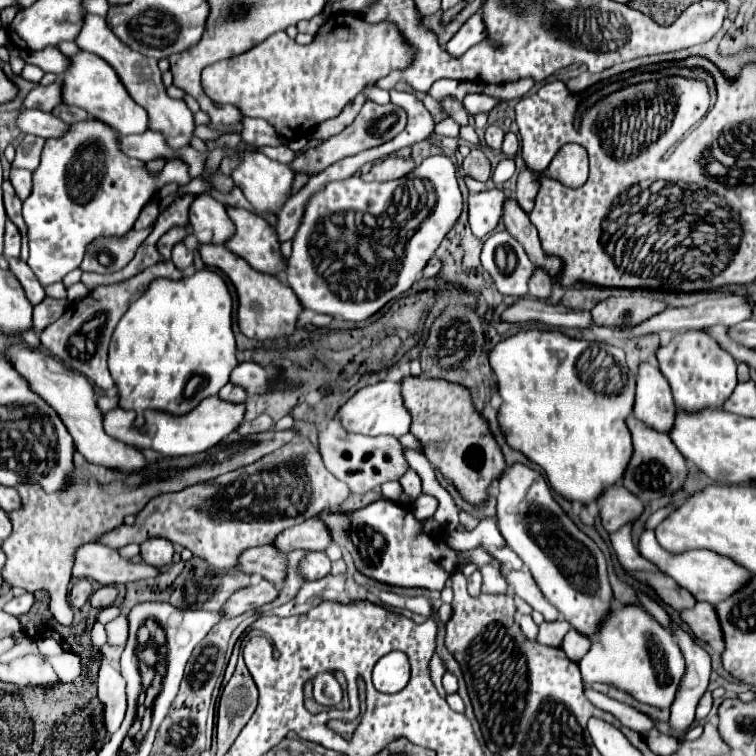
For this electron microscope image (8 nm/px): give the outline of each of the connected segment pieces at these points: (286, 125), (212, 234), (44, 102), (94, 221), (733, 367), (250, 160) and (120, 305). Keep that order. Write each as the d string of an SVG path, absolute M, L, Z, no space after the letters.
M335 14L321 26L311 44L297 46L295 40L291 40L285 32L277 32L245 54L207 66L201 74L201 86L215 104L233 104L243 116L263 118L277 130L281 138L295 140L305 136L317 124L335 118L357 96L357 92L363 90L365 84L377 82L391 70L409 66L411 60L413 48L405 42L401 32L393 28L393 24L371 26L365 24L365 20L361 20L357 14Z
M209 192L197 194L193 198L193 204L189 206L189 224L193 226L193 234L197 236L197 240L203 244L225 244L225 240L233 236L233 222L229 220L225 206L217 202Z
M59 80L51 86L35 86L27 98L23 100L25 108L35 108L35 110L43 110L43 112L51 112L55 106L61 104L61 84Z
M87 120L87 122L77 122L73 124L73 132L69 132L69 136L63 136L61 140L47 140L45 142L45 148L43 148L43 154L41 154L41 164L39 168L33 172L33 192L31 196L23 202L23 220L27 224L27 238L29 238L29 268L33 270L33 274L37 276L37 280L43 284L43 286L49 286L49 284L55 284L55 282L61 282L65 274L69 274L71 270L79 268L83 256L85 256L85 248L87 244L91 244L95 238L101 238L103 234L105 236L125 236L135 220L139 218L139 212L141 208L153 198L153 194L157 194L157 190L167 184L167 182L177 182L177 184L187 184L189 182L189 174L187 174L187 168L185 164L177 162L177 160L169 160L169 164L165 164L165 168L157 174L157 176L151 176L145 168L145 164L141 164L141 160L129 160L129 156L121 156L121 150L117 148L117 144L113 144L113 136L117 136L107 124L101 124L99 120Z
M687 330L683 334L675 334L669 340L669 344L659 346L657 362L659 370L671 386L675 406L683 410L701 410L707 406L720 407L737 386L737 362L705 330Z
M245 148L245 150L239 152L239 164L231 172L233 182L243 190L245 198L257 210L265 210L265 212L271 212L271 214L277 214L283 208L283 204L287 202L293 176L295 174L293 174L293 170L287 164L277 164L275 160L267 158L261 152L253 152L251 148Z
M161 262L161 264L155 264L153 268L147 268L145 272L137 274L137 276L133 276L133 280L125 280L125 282L113 284L113 286L95 288L83 300L69 304L67 310L63 312L63 316L41 332L39 338L41 338L43 348L47 348L47 352L51 356L63 360L69 368L81 372L97 388L101 388L105 392L111 390L115 384L113 384L113 378L111 378L109 368L107 368L107 348L109 348L113 328L117 326L117 320L125 314L129 304L135 302L149 288L149 284L153 280L157 280L157 278L181 280L181 278L185 278L185 274L187 272L177 270L173 266L173 262Z

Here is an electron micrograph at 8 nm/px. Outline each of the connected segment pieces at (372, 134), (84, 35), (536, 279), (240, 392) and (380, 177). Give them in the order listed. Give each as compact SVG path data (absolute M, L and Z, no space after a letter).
M365 102L361 112L357 114L357 118L337 136L321 142L317 148L309 148L307 152L301 152L297 154L297 160L293 160L293 170L297 172L307 172L307 174L317 174L321 170L325 170L327 166L331 166L333 162L341 160L341 158L347 158L347 156L353 156L353 154L359 154L363 150L369 150L373 146L379 146L379 144L385 144L389 140L393 140L407 124L407 112L399 106L395 106L393 102L389 104L375 104L375 102Z
M85 14L83 16L83 26L81 32L75 38L75 44L79 46L79 50L87 50L97 54L99 58L103 58L119 76L119 80L123 82L123 86L127 88L129 96L147 110L149 114L149 128L159 130L165 134L165 138L169 140L171 148L183 148L189 146L189 140L193 136L193 114L191 110L185 106L183 100L173 100L165 94L165 86L161 82L161 70L157 68L157 60L143 56L139 52L133 52L127 44L123 44L113 32L111 28L105 24L105 18L101 16L93 16L93 14Z
M535 268L533 280L529 282L529 294L535 300L547 300L551 296L551 286L553 286L553 282L549 280L549 276L545 276L545 272Z
M225 384L223 388L221 388L221 392L219 392L219 396L223 398L223 400L229 400L229 402L245 402L247 400L247 392L241 388L241 386L235 386L235 384Z
M389 156L383 158L381 162L373 164L373 168L367 174L361 174L363 180L367 182L387 182L387 180L397 180L403 178L405 174L409 174L415 168L415 162L411 158L397 158L397 156Z

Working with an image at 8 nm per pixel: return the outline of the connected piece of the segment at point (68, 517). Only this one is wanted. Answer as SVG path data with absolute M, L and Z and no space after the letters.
M239 432L229 434L221 444L199 452L197 456L175 456L161 458L157 462L147 462L137 472L121 472L115 468L99 466L85 460L79 452L73 454L75 470L69 476L69 486L61 492L45 494L39 484L19 484L17 492L21 496L21 508L7 512L13 532L1 544L1 550L7 554L7 564L3 566L3 580L11 588L23 588L27 592L47 590L51 596L49 610L53 618L63 624L73 624L73 608L67 600L67 578L75 562L75 552L83 544L99 540L101 534L115 530L123 524L123 518L129 514L141 512L145 504L167 492L179 492L187 486L213 480L221 474L237 470L241 466L253 464L255 460L271 454L273 450L287 444L295 432L263 432L253 436L241 436Z

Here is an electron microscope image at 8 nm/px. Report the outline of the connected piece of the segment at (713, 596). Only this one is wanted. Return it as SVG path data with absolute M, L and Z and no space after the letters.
M645 530L641 534L639 554L645 560L653 562L665 576L671 576L681 588L689 590L697 602L717 604L717 600L725 600L729 592L735 592L737 588L741 588L741 580L749 578L749 572L745 572L739 564L733 564L733 560L725 556L717 556L715 552L709 552L709 550L687 550L681 554L671 554L659 546L653 530Z

